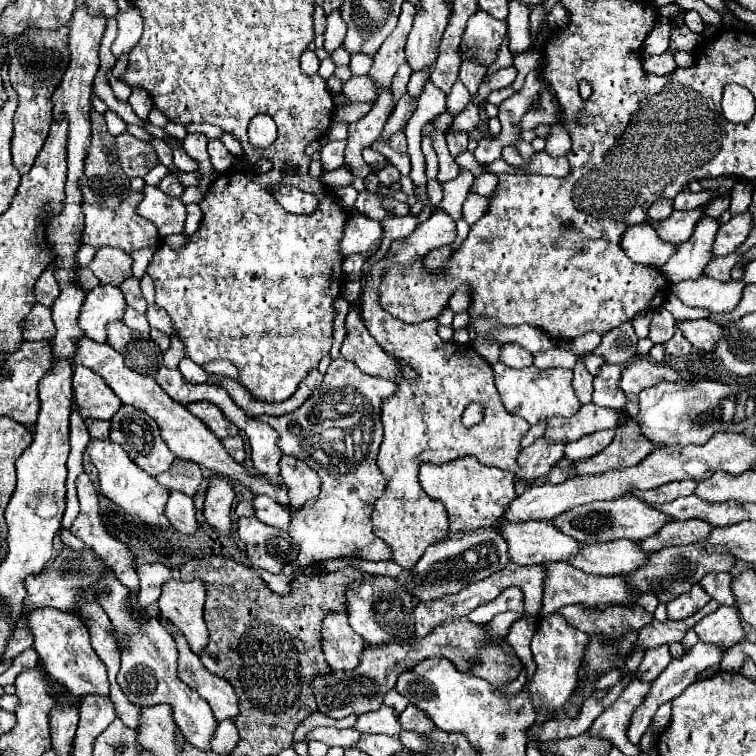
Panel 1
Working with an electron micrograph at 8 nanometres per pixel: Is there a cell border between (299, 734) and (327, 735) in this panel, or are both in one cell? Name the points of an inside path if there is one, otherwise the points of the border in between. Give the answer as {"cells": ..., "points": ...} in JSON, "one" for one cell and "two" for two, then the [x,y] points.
{"cells":"two","points":[[305,742],[306,735],[316,727],[333,727],[336,729],[353,728]]}

